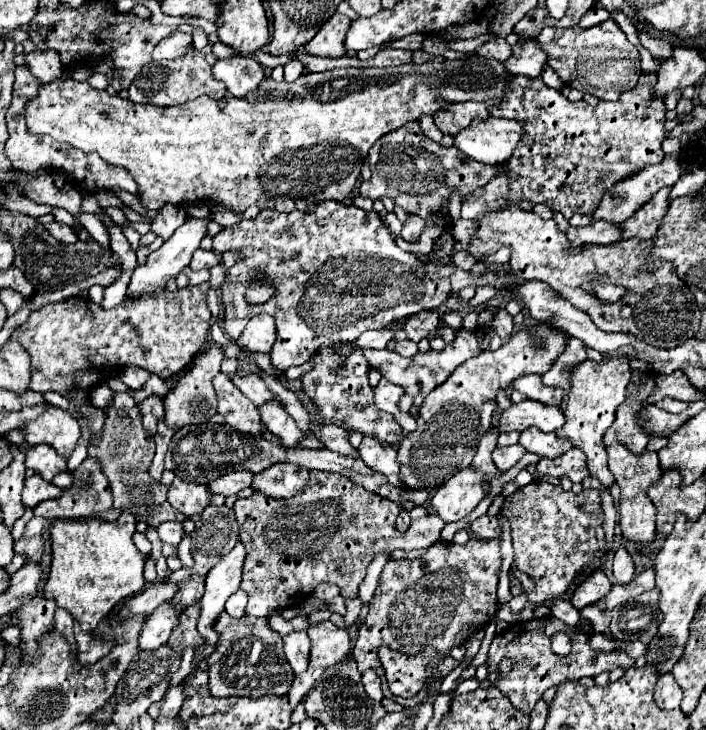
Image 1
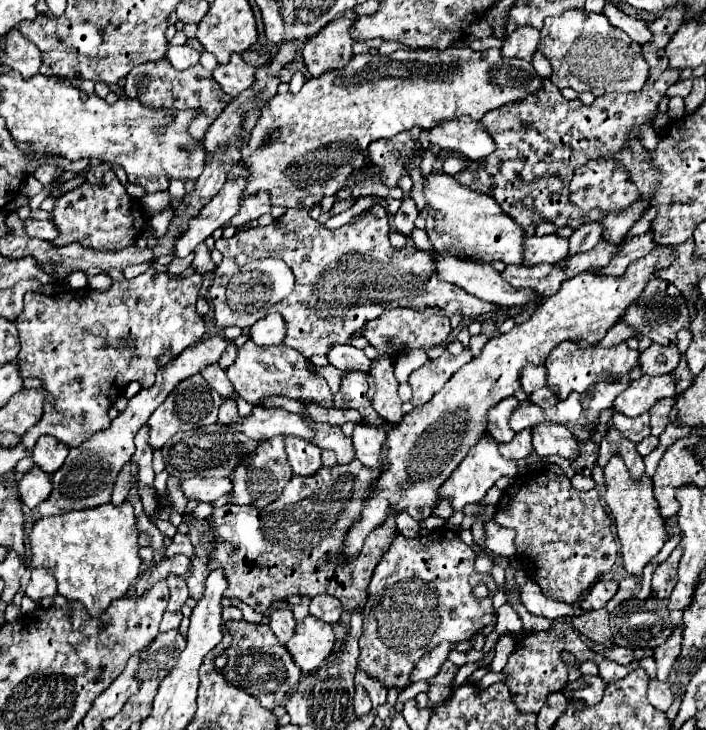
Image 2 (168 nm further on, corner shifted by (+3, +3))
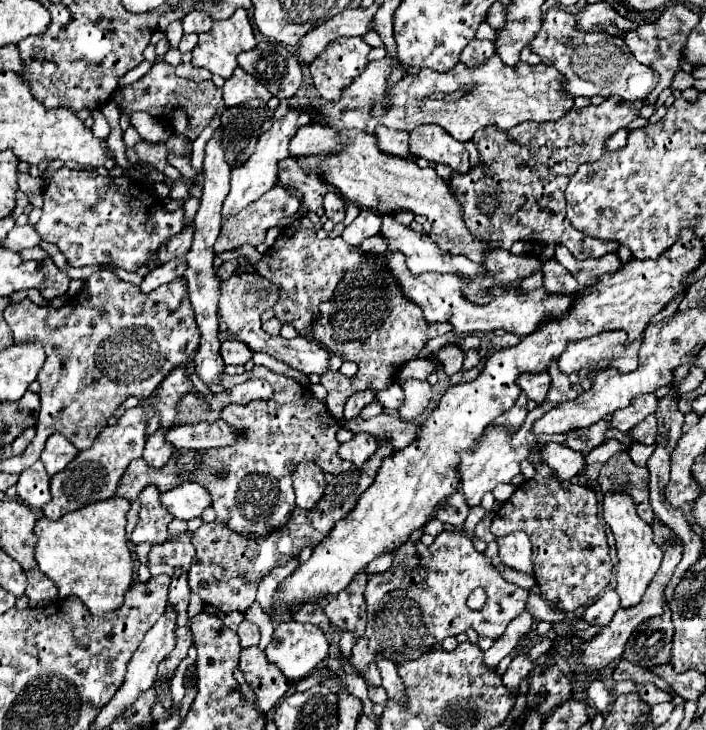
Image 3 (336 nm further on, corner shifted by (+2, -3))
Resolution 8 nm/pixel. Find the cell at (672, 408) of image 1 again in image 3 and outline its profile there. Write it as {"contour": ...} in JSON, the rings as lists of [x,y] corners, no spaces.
{"contour":[[[649,414],[649,418],[645,418],[641,424],[637,424],[631,430],[631,434],[641,444],[655,444],[655,436],[657,436],[657,420],[655,420],[655,414]]]}

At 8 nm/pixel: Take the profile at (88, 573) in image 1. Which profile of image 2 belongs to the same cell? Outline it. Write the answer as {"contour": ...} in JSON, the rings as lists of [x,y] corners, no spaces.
{"contour":[[[126,500],[120,506],[102,504],[84,512],[64,512],[60,516],[40,518],[30,532],[30,566],[42,566],[58,582],[58,594],[82,602],[88,614],[100,616],[114,600],[122,598],[138,578],[138,534],[134,528],[134,508]]]}

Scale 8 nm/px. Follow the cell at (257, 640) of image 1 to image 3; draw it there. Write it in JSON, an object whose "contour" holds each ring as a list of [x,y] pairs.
{"contour":[[[259,646],[241,648],[239,670],[243,672],[249,688],[255,692],[257,708],[265,714],[275,708],[275,704],[291,688],[291,680],[285,678],[285,674],[281,674],[281,670],[267,660],[265,650]]]}

